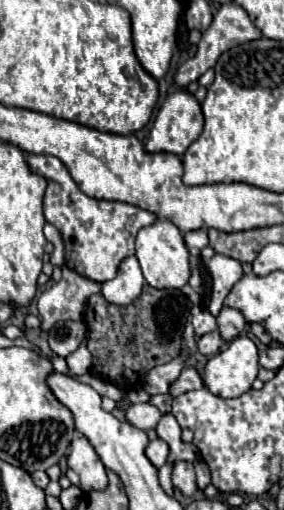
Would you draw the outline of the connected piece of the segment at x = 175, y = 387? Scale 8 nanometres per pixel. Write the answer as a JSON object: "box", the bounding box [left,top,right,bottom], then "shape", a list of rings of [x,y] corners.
{"box":[169,366,203,398],"shape":[[[187,366],[183,368],[183,372],[179,374],[179,378],[171,384],[169,388],[169,394],[175,398],[183,392],[189,392],[189,390],[199,390],[203,388],[203,378],[199,376],[199,372],[193,368],[193,366]]]}

